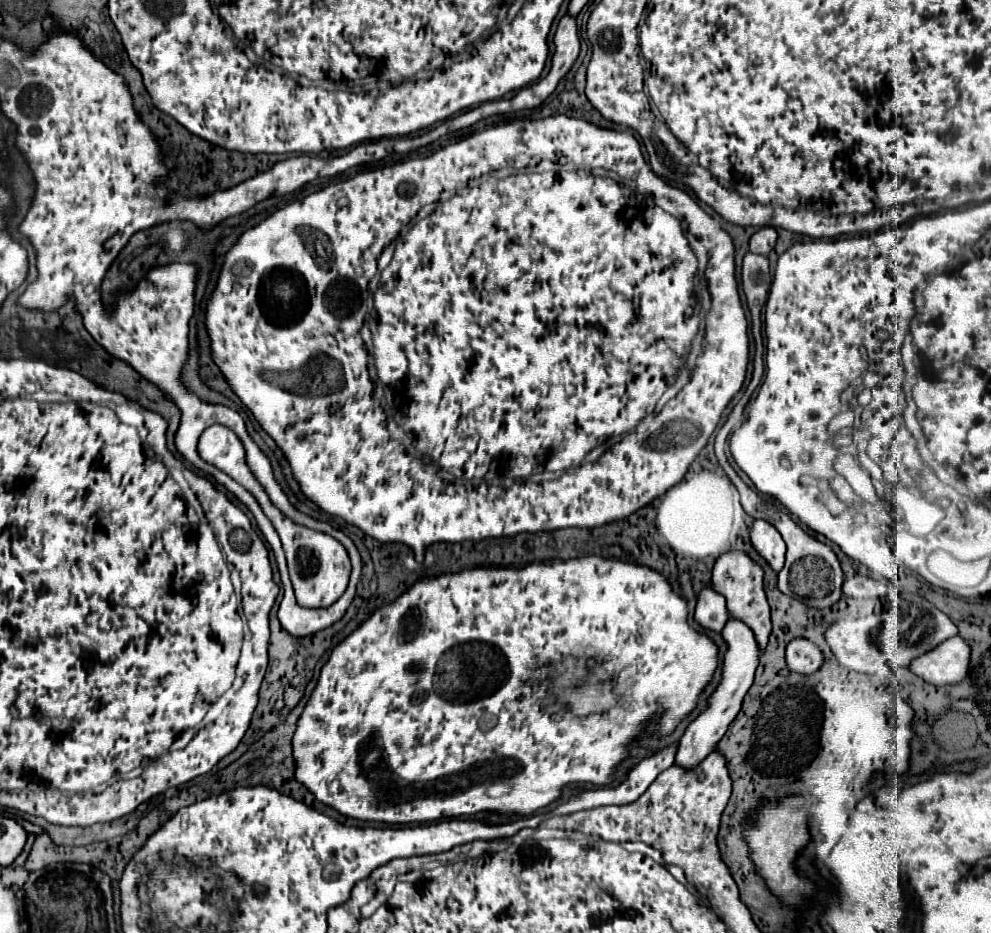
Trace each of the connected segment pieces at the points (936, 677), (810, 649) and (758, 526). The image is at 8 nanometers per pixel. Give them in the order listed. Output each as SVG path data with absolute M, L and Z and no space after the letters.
M955 635L913 659L909 669L931 685L955 685L967 675L969 653L969 645Z
M826 622L823 626L811 627L810 641L799 637L787 645L787 667L791 671L807 675L807 673L813 673L821 667L823 654L825 654L823 653L823 645L829 647L824 635L828 626L829 623Z
M761 519L755 521L755 525L751 529L751 541L753 541L753 547L757 549L757 553L761 557L765 557L775 571L783 569L785 541L773 525L769 525L767 521L761 521Z

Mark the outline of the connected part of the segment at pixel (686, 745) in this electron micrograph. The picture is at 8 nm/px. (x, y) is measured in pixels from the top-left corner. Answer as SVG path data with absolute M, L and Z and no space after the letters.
M729 617L729 621L725 623L721 635L729 645L729 649L725 653L725 659L723 659L723 679L721 679L717 691L711 695L709 707L687 727L685 735L679 741L679 749L677 749L677 755L675 755L675 765L683 767L683 769L689 769L689 771L695 769L703 759L707 759L707 755L711 755L717 749L717 743L725 735L729 723L739 713L741 701L743 701L747 689L751 687L755 669L759 665L761 651L759 651L755 635L753 635L753 631L749 629L747 623L743 623L741 619Z

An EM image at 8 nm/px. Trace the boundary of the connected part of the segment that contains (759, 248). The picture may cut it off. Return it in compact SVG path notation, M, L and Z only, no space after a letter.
M763 227L751 237L749 251L759 255L769 255L775 249L775 243L777 243L777 231L773 227Z

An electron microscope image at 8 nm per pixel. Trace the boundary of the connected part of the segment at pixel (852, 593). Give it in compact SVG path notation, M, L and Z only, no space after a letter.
M855 575L851 579L845 579L843 583L843 593L847 597L855 597L855 599L867 599L867 597L883 597L887 595L887 585L873 579L873 577L861 577Z

